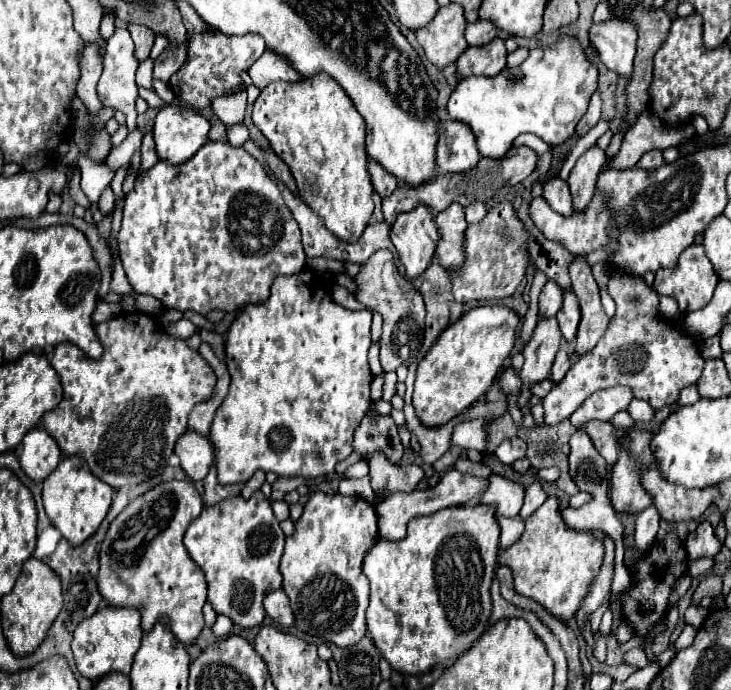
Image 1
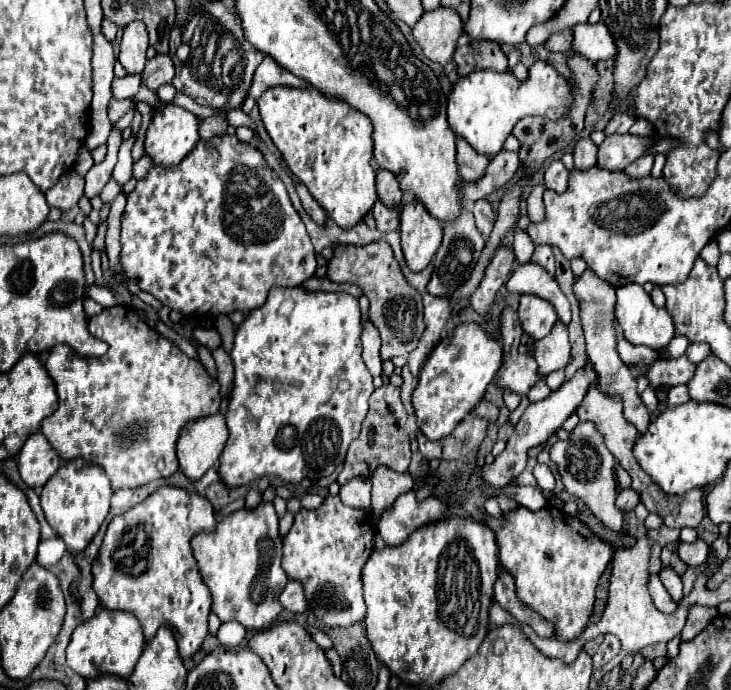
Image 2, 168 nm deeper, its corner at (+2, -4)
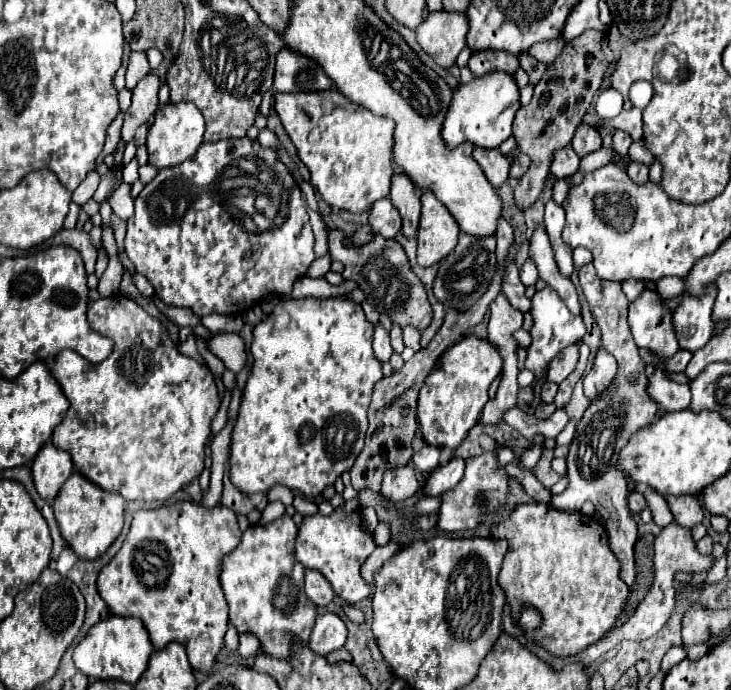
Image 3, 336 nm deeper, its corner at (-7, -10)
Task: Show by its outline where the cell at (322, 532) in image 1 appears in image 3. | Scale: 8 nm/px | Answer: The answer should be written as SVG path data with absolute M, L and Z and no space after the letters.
M358 499L344 501L344 505L336 507L334 513L328 517L320 513L314 517L304 517L296 537L296 559L302 563L302 567L320 571L332 585L334 593L348 605L356 605L372 593L370 585L364 581L360 573L360 567L374 549L376 543L372 533L364 527Z

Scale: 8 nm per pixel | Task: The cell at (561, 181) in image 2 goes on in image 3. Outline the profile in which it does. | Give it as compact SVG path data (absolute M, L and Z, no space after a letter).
M564 147L562 151L558 151L558 155L554 155L554 163L552 163L552 175L556 179L570 179L576 171L578 171L580 159L574 155L572 147Z

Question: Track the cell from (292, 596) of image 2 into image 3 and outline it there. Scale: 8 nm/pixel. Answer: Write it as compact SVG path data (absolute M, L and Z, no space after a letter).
M306 571L304 591L316 607L326 607L334 599L334 591L330 591L330 583L326 583L326 579L322 579L322 575L318 575L316 571Z

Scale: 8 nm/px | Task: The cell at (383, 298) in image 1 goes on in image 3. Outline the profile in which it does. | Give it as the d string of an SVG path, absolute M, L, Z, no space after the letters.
M330 229L328 235L330 257L344 263L342 277L352 279L360 285L366 295L366 301L380 313L388 313L392 323L398 323L402 329L412 325L416 329L426 329L432 321L432 309L424 291L424 285L410 271L406 253L402 251L396 239L384 239L376 235L366 245L354 245L352 239L342 229Z

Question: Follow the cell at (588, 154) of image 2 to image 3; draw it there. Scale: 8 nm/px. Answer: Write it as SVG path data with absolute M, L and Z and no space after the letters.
M582 123L582 127L578 127L578 131L572 139L572 147L574 147L578 157L586 157L590 151L596 151L596 149L602 147L600 133L594 127Z

